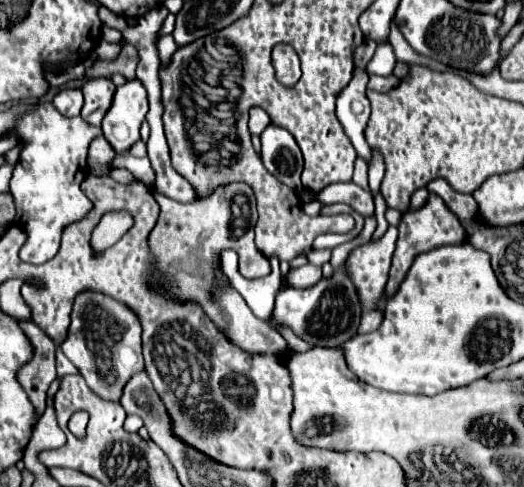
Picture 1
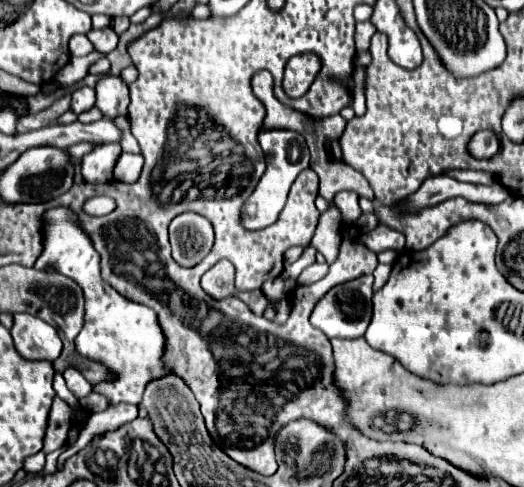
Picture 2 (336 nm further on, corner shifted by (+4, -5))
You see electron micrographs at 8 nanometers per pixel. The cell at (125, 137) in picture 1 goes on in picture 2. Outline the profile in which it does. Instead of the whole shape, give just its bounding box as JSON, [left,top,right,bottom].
[82,143,122,183]

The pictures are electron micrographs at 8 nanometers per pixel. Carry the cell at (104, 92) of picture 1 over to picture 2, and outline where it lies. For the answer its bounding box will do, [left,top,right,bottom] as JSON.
[96,75,130,119]

